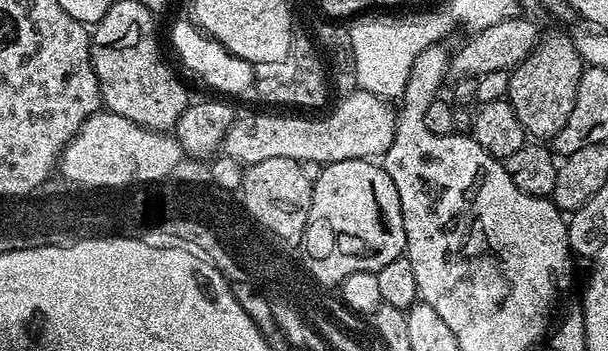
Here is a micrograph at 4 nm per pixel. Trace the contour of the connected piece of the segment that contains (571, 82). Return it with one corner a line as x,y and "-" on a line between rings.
564,30
553,31
550,35
542,34
538,38
537,48
518,67
509,71
507,98
526,136
537,141
556,140
563,125
567,125
567,117
571,117
571,109
575,109
579,77
585,69
579,49
575,49
573,39

